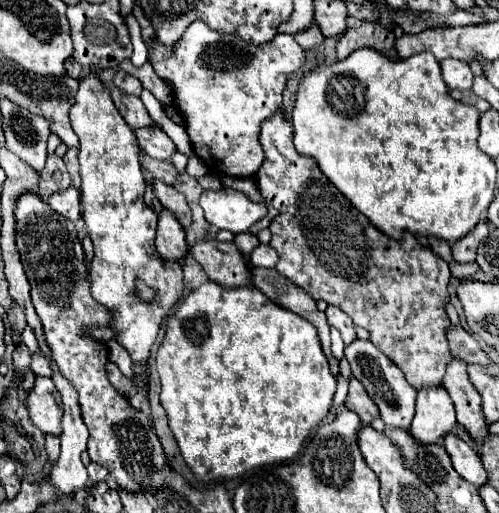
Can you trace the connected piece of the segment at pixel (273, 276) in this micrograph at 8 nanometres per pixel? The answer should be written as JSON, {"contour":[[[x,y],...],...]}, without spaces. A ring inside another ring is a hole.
{"contour":[[[259,268],[259,270],[249,270],[249,272],[251,272],[253,286],[259,288],[267,298],[271,298],[275,304],[279,304],[291,312],[297,312],[299,316],[303,316],[305,320],[309,320],[317,328],[323,350],[325,350],[329,364],[331,364],[331,372],[337,376],[339,362],[331,354],[329,324],[325,320],[325,314],[317,310],[315,300],[307,292],[303,292],[303,288],[293,284],[291,280],[287,280],[285,276],[279,276],[279,272],[275,268]]]}

